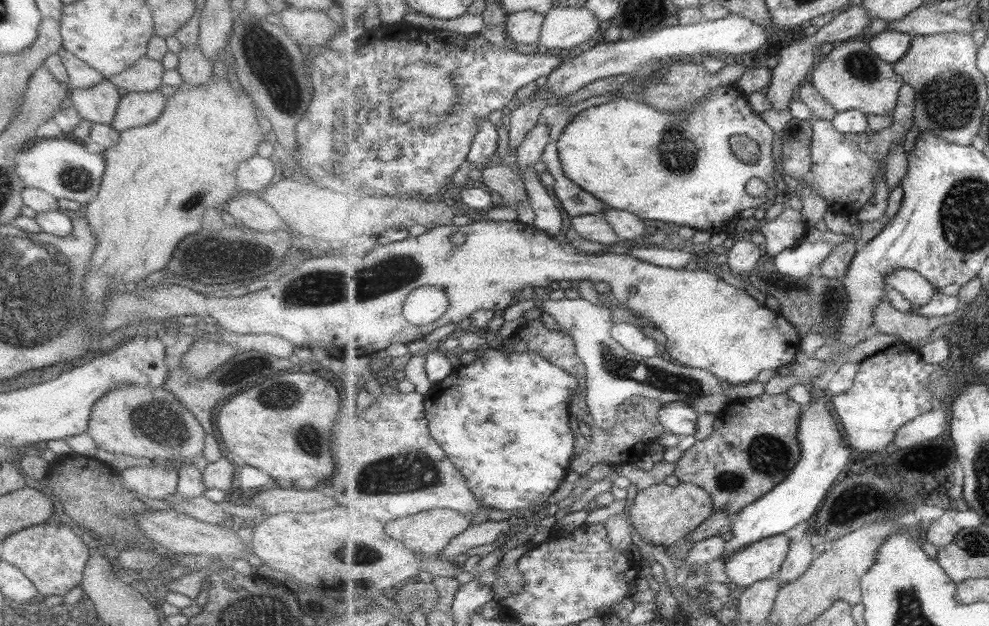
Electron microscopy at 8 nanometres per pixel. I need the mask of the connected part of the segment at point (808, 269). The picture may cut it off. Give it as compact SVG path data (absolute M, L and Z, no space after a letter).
M803 241L797 247L785 250L775 258L775 269L783 275L811 278L833 254L835 245L826 241Z

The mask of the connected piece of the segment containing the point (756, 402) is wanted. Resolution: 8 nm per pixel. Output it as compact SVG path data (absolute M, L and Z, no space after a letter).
M788 391L782 394L767 394L756 398L734 399L714 424L714 432L696 446L683 453L678 462L676 476L681 482L692 482L707 490L714 499L715 510L724 510L736 516L743 508L764 498L768 492L780 486L794 472L802 460L800 444L800 424L803 405L790 398Z

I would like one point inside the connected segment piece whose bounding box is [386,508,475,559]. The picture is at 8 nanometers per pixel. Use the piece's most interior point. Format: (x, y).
(430, 532)

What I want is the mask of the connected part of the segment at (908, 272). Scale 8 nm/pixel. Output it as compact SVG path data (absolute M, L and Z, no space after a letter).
M900 267L888 277L888 285L898 290L908 301L915 304L930 304L940 289L916 269Z

